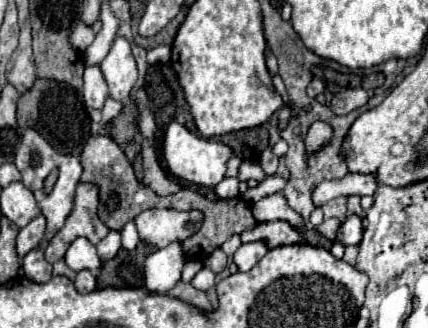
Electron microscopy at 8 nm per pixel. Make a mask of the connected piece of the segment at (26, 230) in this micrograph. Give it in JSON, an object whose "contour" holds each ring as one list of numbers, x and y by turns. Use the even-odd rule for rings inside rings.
{"contour":[[38,215,38,217,32,219,26,227,20,229,20,233,18,233,18,237,16,237,16,251,18,251,18,257,20,257,20,259,42,241,42,237,44,237,44,227,46,227,46,219,44,219,42,215]]}

